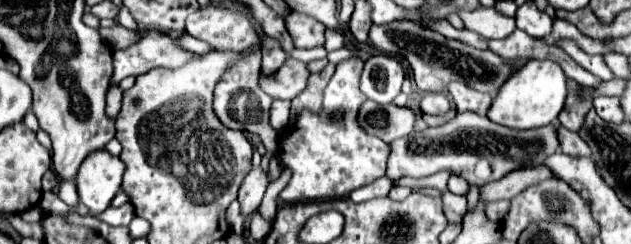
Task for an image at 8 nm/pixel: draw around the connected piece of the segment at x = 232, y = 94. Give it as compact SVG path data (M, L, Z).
M254 54L246 60L240 60L236 66L226 70L224 78L218 82L214 90L214 112L228 128L236 128L242 132L254 132L264 140L276 136L278 132L268 122L272 98L260 88L260 54Z

